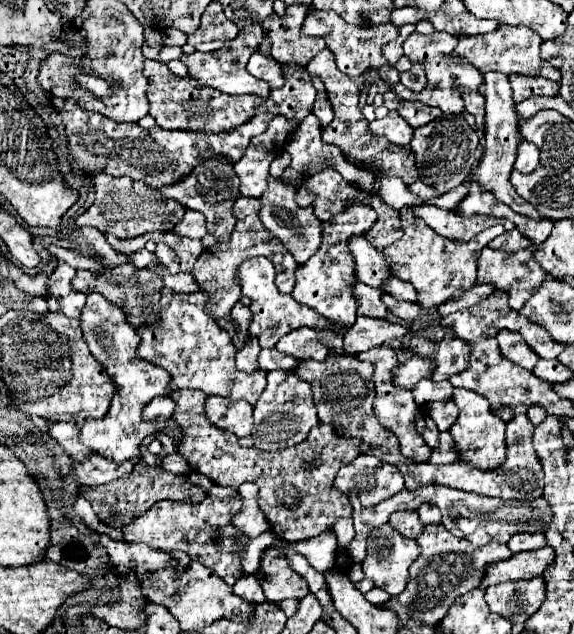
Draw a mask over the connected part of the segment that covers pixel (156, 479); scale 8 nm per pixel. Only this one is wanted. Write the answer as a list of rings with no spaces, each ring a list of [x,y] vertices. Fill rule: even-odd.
[[[141,444],[141,461],[135,465],[135,469],[127,475],[127,477],[121,477],[121,479],[115,479],[111,483],[105,483],[105,485],[99,485],[99,487],[85,487],[83,489],[83,497],[91,503],[91,507],[95,509],[97,517],[101,521],[115,521],[125,515],[139,515],[143,511],[147,511],[155,501],[161,501],[161,499],[173,499],[173,501],[183,501],[187,503],[199,503],[207,497],[205,491],[201,491],[199,487],[191,485],[187,475],[173,475],[173,473],[167,473],[163,471],[161,467],[156,466],[156,461],[159,458],[166,456],[168,453],[163,449],[159,454],[149,453],[147,446]],[[113,513],[117,513],[113,517]]]

